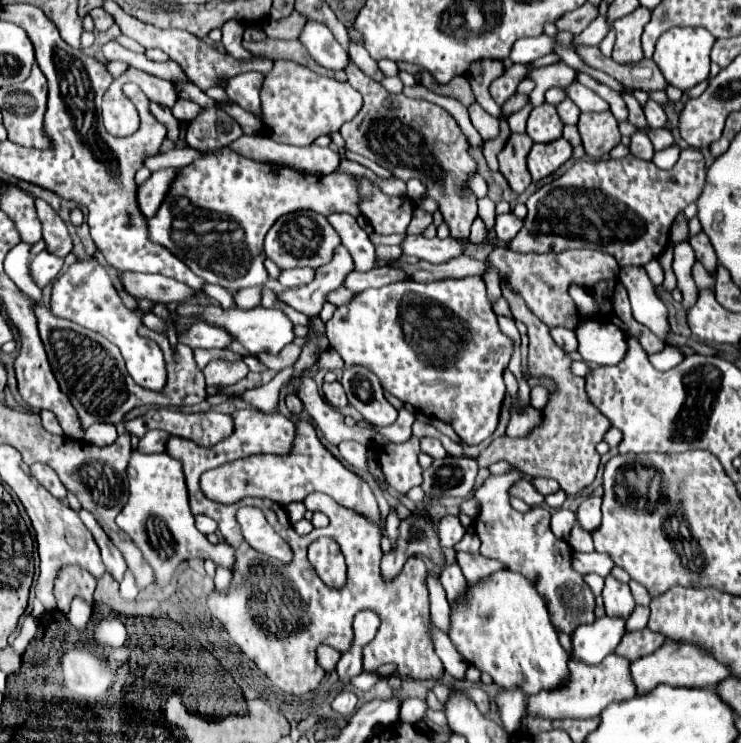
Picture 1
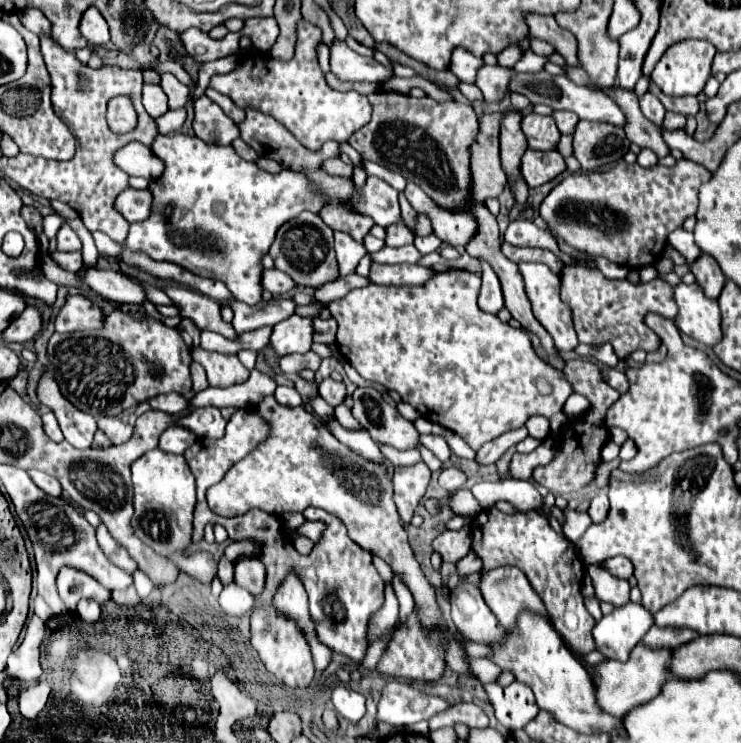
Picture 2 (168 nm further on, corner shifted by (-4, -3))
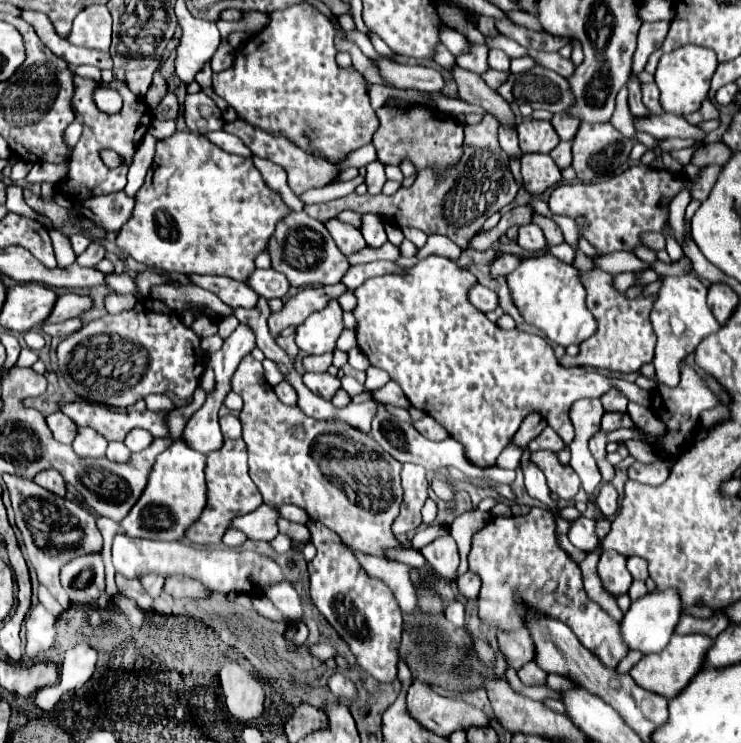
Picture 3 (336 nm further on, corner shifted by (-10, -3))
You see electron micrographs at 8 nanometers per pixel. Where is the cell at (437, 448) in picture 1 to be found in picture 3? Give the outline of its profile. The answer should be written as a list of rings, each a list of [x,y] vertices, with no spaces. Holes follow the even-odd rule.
[[[425,415],[425,417],[419,419],[419,421],[415,421],[413,425],[415,425],[415,429],[417,429],[423,437],[427,437],[427,439],[431,439],[431,441],[443,441],[443,439],[449,437],[449,433],[447,433],[433,417],[429,417],[429,415]]]

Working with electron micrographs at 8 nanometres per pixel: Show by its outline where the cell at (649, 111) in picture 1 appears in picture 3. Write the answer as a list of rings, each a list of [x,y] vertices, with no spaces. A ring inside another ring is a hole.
[[[641,83],[641,95],[643,95],[643,103],[647,105],[647,109],[651,109],[651,113],[663,113],[663,109],[659,109],[659,89],[655,83]]]

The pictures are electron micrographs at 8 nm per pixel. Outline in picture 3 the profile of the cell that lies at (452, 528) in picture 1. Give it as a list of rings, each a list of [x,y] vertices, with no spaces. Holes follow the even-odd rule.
[[[451,535],[437,537],[429,545],[425,545],[421,553],[439,575],[455,577],[457,567],[459,567],[459,553],[457,553],[457,543]]]

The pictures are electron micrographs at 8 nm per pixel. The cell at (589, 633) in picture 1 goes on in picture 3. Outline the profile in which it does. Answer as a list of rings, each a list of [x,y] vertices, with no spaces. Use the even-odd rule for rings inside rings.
[[[677,589],[647,593],[645,597],[633,601],[629,611],[625,613],[621,621],[623,639],[627,641],[629,649],[637,649],[643,653],[659,653],[669,645],[669,639],[675,631],[675,625],[679,623],[681,613],[683,613],[683,603],[681,603],[681,595]]]

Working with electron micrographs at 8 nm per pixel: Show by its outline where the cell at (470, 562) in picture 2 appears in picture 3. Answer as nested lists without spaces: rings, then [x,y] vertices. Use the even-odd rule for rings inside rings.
[[[467,571],[465,575],[461,575],[461,577],[457,579],[457,587],[459,587],[461,597],[465,597],[465,599],[477,599],[477,597],[479,597],[481,581],[479,581],[479,577],[477,577],[475,573]]]

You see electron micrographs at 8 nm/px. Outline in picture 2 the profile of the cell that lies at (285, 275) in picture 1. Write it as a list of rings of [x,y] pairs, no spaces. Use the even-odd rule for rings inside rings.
[[[279,269],[263,271],[261,283],[263,283],[263,289],[267,289],[273,297],[289,295],[289,291],[293,291],[293,289],[295,289],[295,281],[293,281],[289,275],[281,273]]]

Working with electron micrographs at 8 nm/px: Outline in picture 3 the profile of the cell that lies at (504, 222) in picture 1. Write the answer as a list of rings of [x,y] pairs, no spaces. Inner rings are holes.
[[[525,225],[523,229],[519,229],[519,245],[527,253],[535,253],[535,251],[543,249],[547,245],[547,241],[545,241],[545,235],[543,235],[541,227],[537,227],[537,225]]]

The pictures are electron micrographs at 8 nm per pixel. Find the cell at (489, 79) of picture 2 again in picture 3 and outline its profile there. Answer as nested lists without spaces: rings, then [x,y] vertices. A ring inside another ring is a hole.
[[[471,43],[467,53],[461,53],[461,55],[455,57],[455,63],[459,67],[463,67],[463,69],[471,69],[473,73],[479,73],[481,75],[483,71],[489,69],[487,67],[487,51],[489,51],[487,47],[477,45],[477,43]]]

